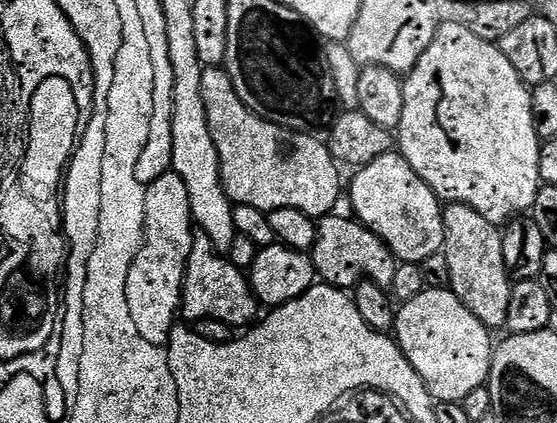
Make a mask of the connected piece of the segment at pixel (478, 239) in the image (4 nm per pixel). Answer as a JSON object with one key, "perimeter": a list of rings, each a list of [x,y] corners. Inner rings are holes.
{"perimeter":[[[448,203],[444,212],[444,249],[446,262],[450,264],[450,290],[489,329],[503,328],[508,322],[510,293],[513,280],[506,269],[506,257],[502,255],[504,236],[495,223],[486,221],[482,213],[465,203]]]}

